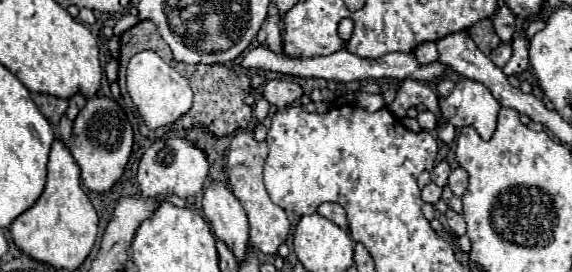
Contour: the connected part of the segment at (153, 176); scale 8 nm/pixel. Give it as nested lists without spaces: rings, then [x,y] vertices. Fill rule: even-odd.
[[[172,138],[172,140],[156,140],[140,158],[138,164],[138,188],[144,198],[154,198],[156,204],[162,204],[168,196],[176,194],[180,198],[192,198],[202,190],[208,176],[206,154],[192,146],[188,140]]]

